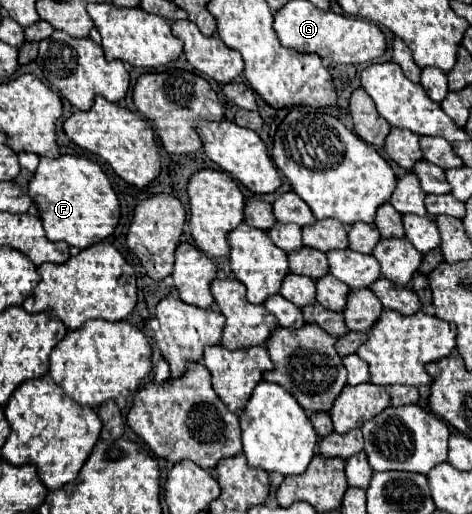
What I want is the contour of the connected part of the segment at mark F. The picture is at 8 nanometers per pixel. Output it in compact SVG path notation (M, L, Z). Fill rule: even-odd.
M40 157L40 165L28 185L28 195L34 199L34 205L40 213L46 237L50 241L66 241L78 249L86 249L110 237L120 221L120 201L112 189L110 179L100 169L100 165L84 157Z

